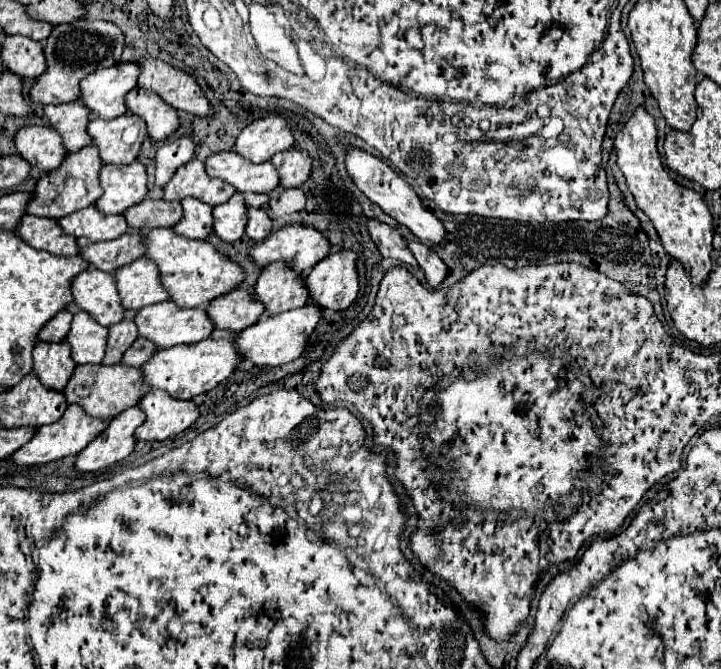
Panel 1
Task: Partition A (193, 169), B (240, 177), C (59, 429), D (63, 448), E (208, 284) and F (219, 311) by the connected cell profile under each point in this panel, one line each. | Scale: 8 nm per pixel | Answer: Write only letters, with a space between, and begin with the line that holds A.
A
B
C D
E
F

